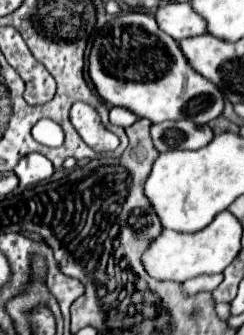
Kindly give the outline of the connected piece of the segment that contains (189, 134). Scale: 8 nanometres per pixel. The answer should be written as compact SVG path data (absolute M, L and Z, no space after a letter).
M192 120L152 124L150 136L152 136L152 142L154 142L158 152L166 152L166 150L172 150L172 148L198 150L214 138L212 130L208 126L200 126Z

